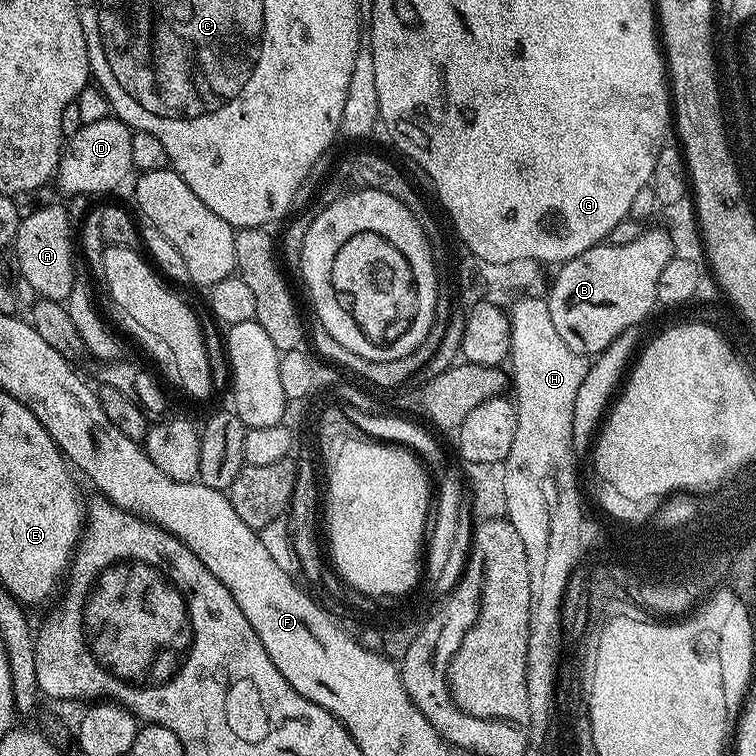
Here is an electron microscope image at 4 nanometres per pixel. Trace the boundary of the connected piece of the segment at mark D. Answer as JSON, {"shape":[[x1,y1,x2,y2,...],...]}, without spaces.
{"shape":[[109,114,102,122,81,124,78,134,74,134,63,149,60,166,54,177,62,191,69,197,84,195,95,197,95,192,112,192,134,169,130,158,130,142,133,129]]}

